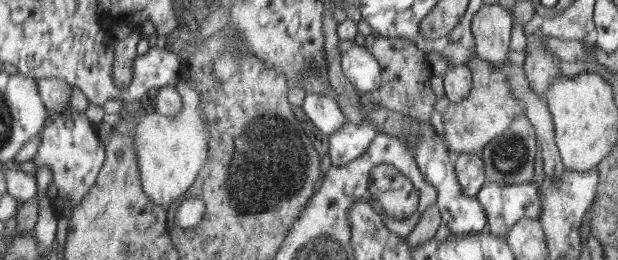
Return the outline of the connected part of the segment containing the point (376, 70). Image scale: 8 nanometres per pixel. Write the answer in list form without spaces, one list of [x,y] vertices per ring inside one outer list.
[[[341,40],[341,68],[358,93],[374,92],[383,86],[382,67],[374,56],[354,40]]]

